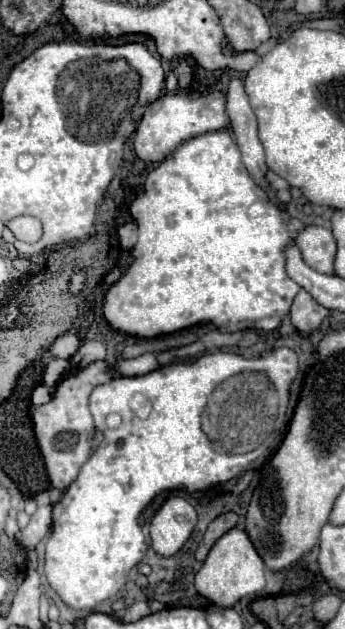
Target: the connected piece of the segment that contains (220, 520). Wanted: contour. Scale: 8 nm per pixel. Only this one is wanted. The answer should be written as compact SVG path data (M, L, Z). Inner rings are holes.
M227 512L227 514L217 516L217 518L207 526L207 532L203 534L203 540L201 540L201 544L199 544L197 552L195 552L195 558L197 558L199 562L203 562L203 560L207 558L207 554L209 554L209 550L213 548L213 544L215 544L225 532L229 532L231 528L235 528L237 524L239 524L239 516L237 516L235 512Z

